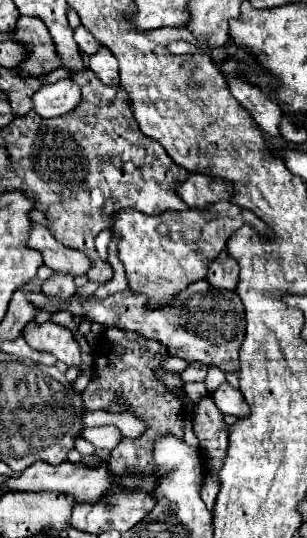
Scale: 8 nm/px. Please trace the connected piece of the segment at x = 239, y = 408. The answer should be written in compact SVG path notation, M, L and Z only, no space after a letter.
M224 382L218 390L214 390L212 398L214 398L216 406L220 406L222 414L234 414L238 418L244 418L250 412L248 404L244 402L242 392L232 388L228 382Z

